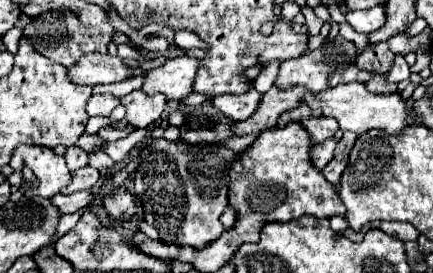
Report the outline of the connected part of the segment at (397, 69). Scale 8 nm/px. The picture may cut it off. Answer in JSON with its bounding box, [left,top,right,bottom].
[387,54,411,82]

